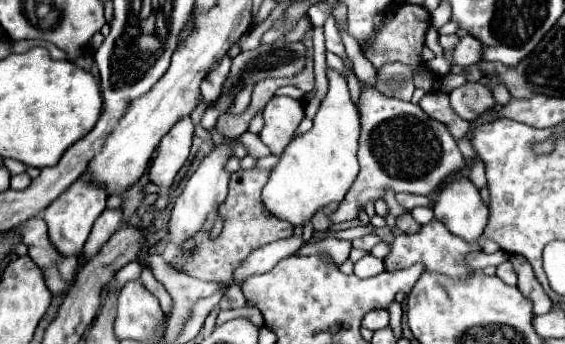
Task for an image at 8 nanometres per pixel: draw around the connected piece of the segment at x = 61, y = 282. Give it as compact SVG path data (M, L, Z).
M42 217L28 219L22 225L20 235L28 247L28 255L34 259L34 263L38 263L38 267L42 267L46 287L50 287L52 293L62 293L74 279L78 267L76 257L58 255L58 249L50 243L48 227Z

